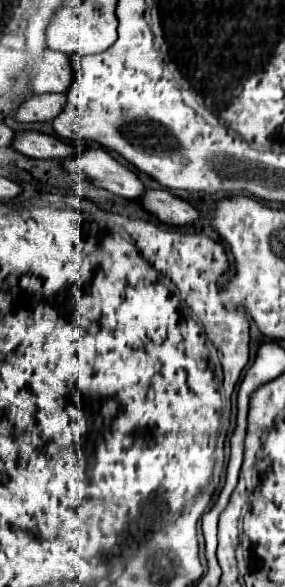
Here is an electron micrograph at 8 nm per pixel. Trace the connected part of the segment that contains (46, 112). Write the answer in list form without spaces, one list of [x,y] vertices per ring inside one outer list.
[[[44,93],[44,95],[34,95],[28,101],[24,101],[18,111],[16,119],[18,121],[48,121],[62,111],[62,103],[66,103],[66,93]]]

